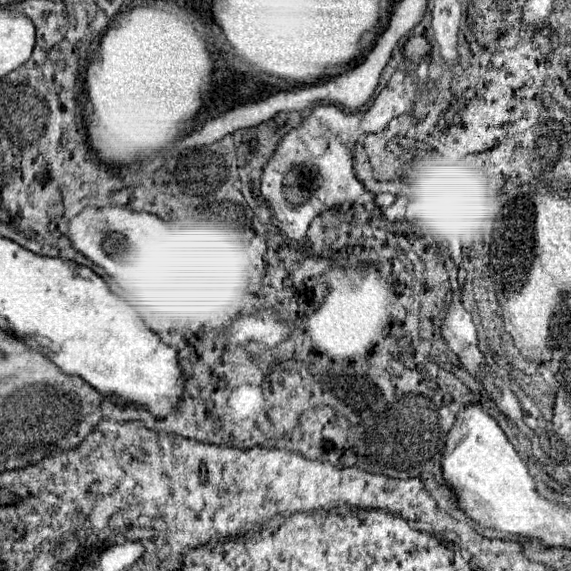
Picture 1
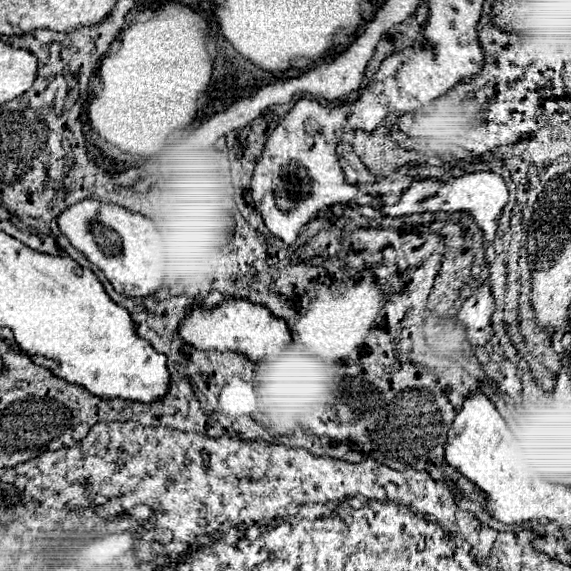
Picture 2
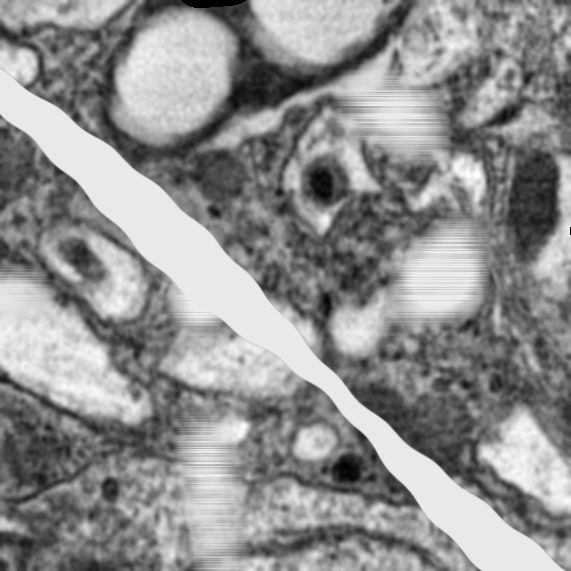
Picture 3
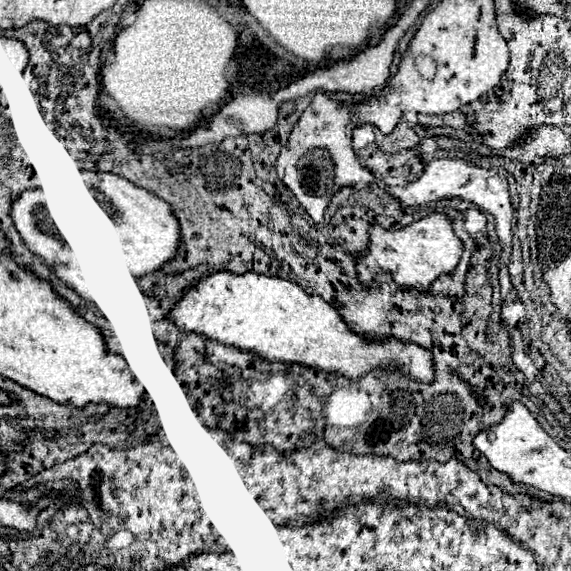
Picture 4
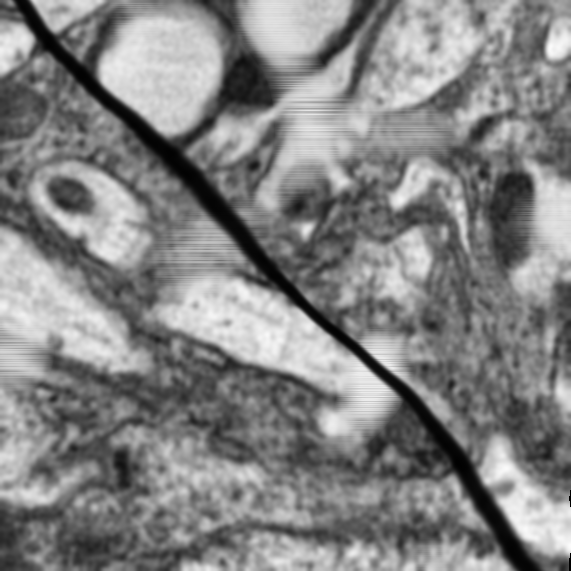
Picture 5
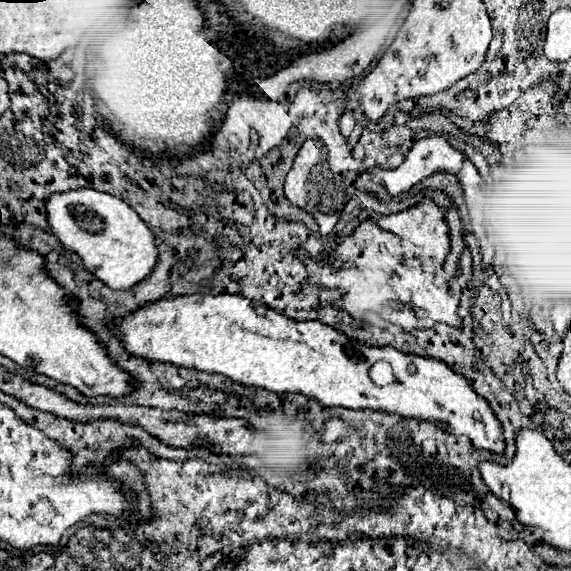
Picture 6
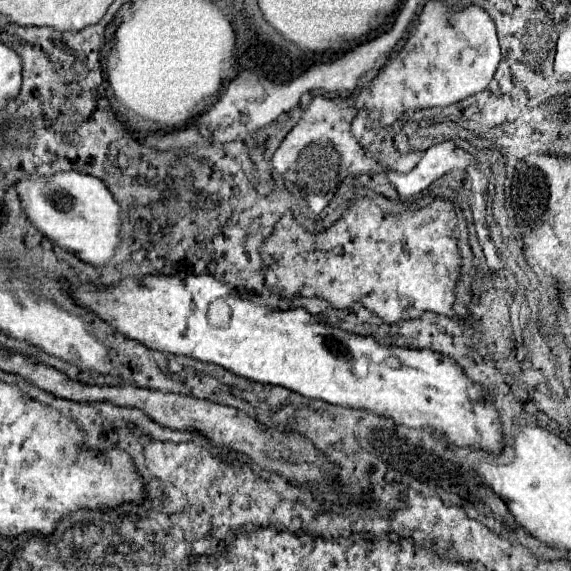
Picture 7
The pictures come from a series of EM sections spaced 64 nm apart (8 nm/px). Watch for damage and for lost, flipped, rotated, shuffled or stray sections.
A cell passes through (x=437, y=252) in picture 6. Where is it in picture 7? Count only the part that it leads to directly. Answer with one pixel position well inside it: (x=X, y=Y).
(x=399, y=266)

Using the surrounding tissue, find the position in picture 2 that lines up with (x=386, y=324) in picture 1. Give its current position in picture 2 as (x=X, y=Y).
(x=380, y=325)

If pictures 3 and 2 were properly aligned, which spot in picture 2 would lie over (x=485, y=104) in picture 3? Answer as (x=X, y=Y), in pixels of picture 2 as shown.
(x=498, y=126)

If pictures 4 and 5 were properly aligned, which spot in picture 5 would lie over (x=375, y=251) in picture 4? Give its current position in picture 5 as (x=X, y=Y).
(x=364, y=269)

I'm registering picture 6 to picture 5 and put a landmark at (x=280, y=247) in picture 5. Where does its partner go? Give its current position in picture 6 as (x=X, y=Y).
(x=306, y=245)

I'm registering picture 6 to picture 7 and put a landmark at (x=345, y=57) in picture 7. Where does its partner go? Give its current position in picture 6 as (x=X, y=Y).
(x=336, y=47)

